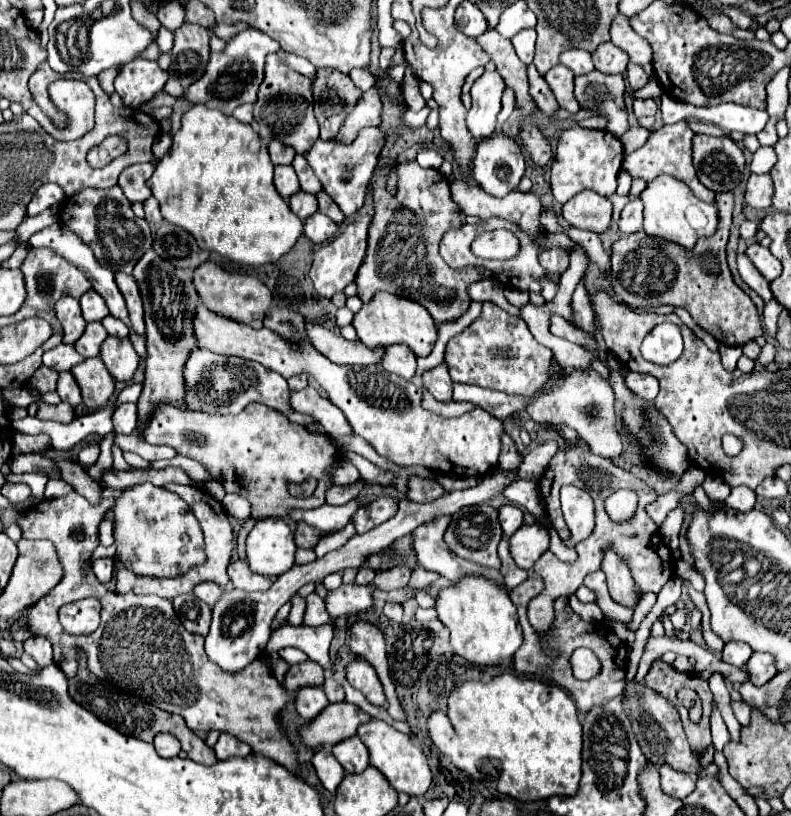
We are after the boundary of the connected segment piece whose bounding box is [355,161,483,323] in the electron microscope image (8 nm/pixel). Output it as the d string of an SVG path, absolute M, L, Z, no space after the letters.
M397 163L397 173L399 173L399 191L397 195L389 195L385 191L385 181L387 181L387 171L375 171L373 183L375 183L375 217L369 225L369 247L363 265L357 271L357 297L363 303L369 303L375 293L387 291L397 297L405 297L411 301L417 301L423 305L431 317L437 323L443 321L455 321L459 319L471 305L471 297L467 293L467 287L473 281L481 281L483 275L475 267L465 267L465 269L451 269L439 255L439 241L441 235L451 229L459 227L459 209L453 205L453 199L449 197L449 181L437 171L437 169L423 169L419 163Z

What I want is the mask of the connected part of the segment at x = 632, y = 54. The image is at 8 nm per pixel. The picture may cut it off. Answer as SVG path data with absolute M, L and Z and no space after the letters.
M621 13L615 17L611 25L611 41L613 45L621 47L629 55L631 63L637 63L637 65L651 63L651 55L653 55L651 45L631 29L629 19Z

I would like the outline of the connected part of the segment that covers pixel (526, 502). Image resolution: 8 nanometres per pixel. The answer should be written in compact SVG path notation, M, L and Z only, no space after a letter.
M517 481L515 485L507 485L501 491L501 495L507 497L511 503L521 505L529 513L537 515L543 521L543 525L549 525L549 519L547 519L547 515L543 511L541 499L539 499L539 487L537 487L537 483L533 483L533 481Z

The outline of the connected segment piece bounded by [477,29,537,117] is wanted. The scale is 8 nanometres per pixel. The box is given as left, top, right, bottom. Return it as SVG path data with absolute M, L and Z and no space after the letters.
M489 29L481 37L477 37L477 43L491 55L491 61L497 65L497 71L505 79L507 87L511 87L515 91L521 117L531 117L531 113L537 107L535 107L535 101L529 97L527 65L523 61L519 61L519 57L515 55L511 41L501 37L495 29Z

